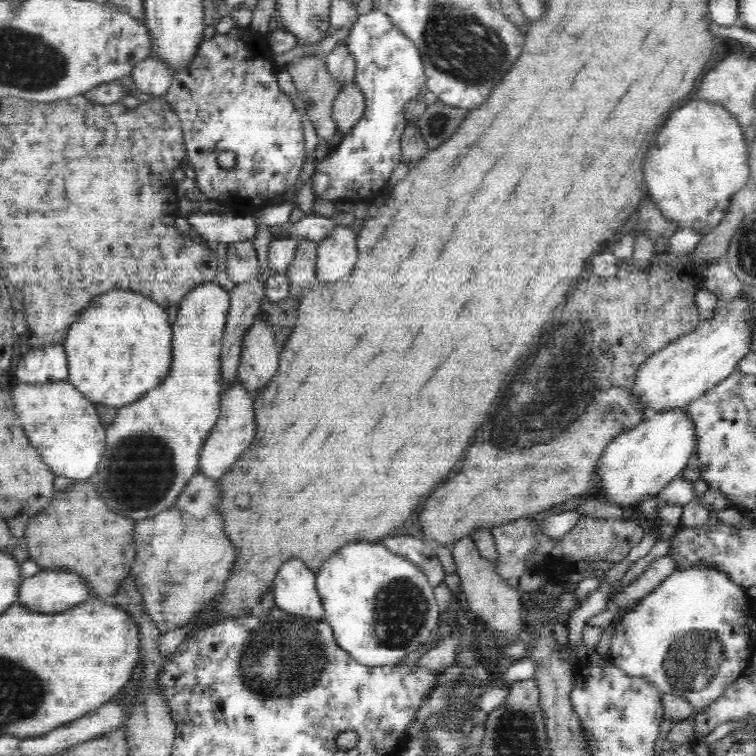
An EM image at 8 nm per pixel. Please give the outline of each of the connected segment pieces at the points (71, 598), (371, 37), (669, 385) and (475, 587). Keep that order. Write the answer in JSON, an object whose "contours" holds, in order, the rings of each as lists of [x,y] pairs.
{"contours":[[[[40,572],[32,578],[23,578],[17,586],[17,603],[36,613],[68,610],[69,607],[92,598],[96,596],[85,588],[84,580],[68,572]]],[[[373,8],[367,14],[360,15],[350,26],[345,45],[356,61],[355,78],[353,82],[362,91],[365,98],[365,112],[360,120],[344,136],[340,144],[325,159],[315,167],[312,176],[315,197],[334,201],[340,198],[366,200],[372,198],[388,184],[392,171],[401,161],[402,134],[405,128],[404,110],[408,102],[426,93],[427,86],[424,76],[424,65],[420,51],[416,45],[391,21],[391,18],[380,9]]],[[[742,294],[720,316],[713,315],[704,320],[683,337],[668,343],[660,350],[656,350],[645,359],[644,364],[637,368],[629,396],[647,411],[666,412],[668,410],[682,409],[689,402],[695,401],[706,394],[715,384],[728,378],[738,368],[738,362],[752,351],[749,342],[747,312],[750,300],[743,298]]],[[[468,536],[450,546],[451,553],[456,563],[456,573],[461,580],[461,590],[465,608],[471,609],[488,625],[498,630],[505,636],[509,643],[527,640],[526,624],[523,622],[523,595],[517,587],[508,585],[500,573],[496,572],[496,564],[480,555],[474,545],[474,539]]]]}

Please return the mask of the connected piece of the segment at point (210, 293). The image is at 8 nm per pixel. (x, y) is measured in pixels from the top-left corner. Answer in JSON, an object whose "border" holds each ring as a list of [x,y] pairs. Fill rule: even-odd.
{"border":[[[214,279],[198,283],[196,287],[184,296],[184,300],[181,300],[179,307],[179,312],[177,314],[177,319],[172,325],[173,330],[173,341],[172,341],[172,362],[171,369],[168,376],[161,382],[158,386],[155,386],[152,390],[149,390],[138,402],[134,404],[130,403],[130,406],[124,406],[118,412],[118,416],[114,415],[112,422],[109,425],[105,425],[105,443],[106,452],[102,456],[102,464],[98,466],[96,474],[91,477],[94,480],[94,484],[98,486],[98,492],[104,496],[108,508],[116,514],[122,514],[122,516],[128,516],[128,518],[134,518],[134,521],[140,521],[164,510],[168,510],[174,502],[176,502],[177,496],[184,490],[184,486],[188,484],[188,481],[192,478],[192,475],[196,474],[199,470],[199,454],[203,450],[204,441],[207,440],[211,430],[214,429],[214,425],[217,423],[217,418],[219,417],[219,404],[221,401],[222,392],[222,382],[221,382],[221,360],[220,360],[220,350],[222,336],[224,328],[227,326],[227,318],[229,315],[229,310],[231,309],[231,295],[228,295],[228,291],[222,289],[222,287]]]}

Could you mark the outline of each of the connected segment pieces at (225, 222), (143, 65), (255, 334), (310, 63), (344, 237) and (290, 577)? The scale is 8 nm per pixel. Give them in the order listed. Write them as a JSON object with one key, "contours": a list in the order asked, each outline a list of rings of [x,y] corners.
{"contours":[[[[196,211],[186,218],[196,238],[218,248],[244,240],[253,242],[258,232],[258,225],[254,222],[252,215],[233,214],[232,212],[202,214]]],[[[150,56],[134,66],[131,72],[133,90],[157,97],[165,94],[172,84],[176,72],[167,64]]],[[[258,313],[257,319],[242,337],[237,380],[252,394],[270,382],[280,360],[281,351],[274,329],[266,320],[266,313]]],[[[304,56],[297,63],[286,63],[283,67],[287,70],[297,89],[297,96],[305,103],[305,110],[308,119],[314,126],[321,143],[329,141],[336,132],[336,123],[333,116],[333,102],[339,93],[339,83],[334,80],[327,69],[326,63],[319,59],[319,56]]],[[[337,225],[329,238],[318,245],[315,284],[336,282],[353,271],[357,261],[357,236],[350,226]]],[[[290,560],[282,566],[274,580],[275,606],[312,619],[324,619],[323,599],[316,592],[316,574],[304,562]]]]}

